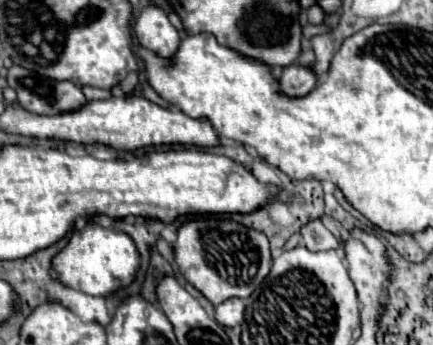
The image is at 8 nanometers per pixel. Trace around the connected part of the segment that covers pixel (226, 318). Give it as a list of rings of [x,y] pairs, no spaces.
[[[232,297],[216,307],[216,321],[224,327],[236,327],[244,321],[244,303],[238,297]]]

